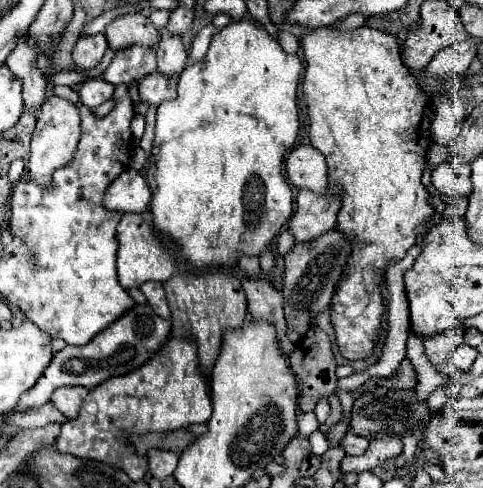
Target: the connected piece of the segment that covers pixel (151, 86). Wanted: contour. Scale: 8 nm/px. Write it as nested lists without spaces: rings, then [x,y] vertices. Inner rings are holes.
[[[159,71],[151,73],[151,75],[145,75],[141,81],[139,81],[139,97],[143,101],[147,101],[149,105],[159,105],[161,101],[165,99],[173,99],[177,93],[177,79],[179,75],[173,75],[173,77],[167,77],[167,75],[161,75]]]

